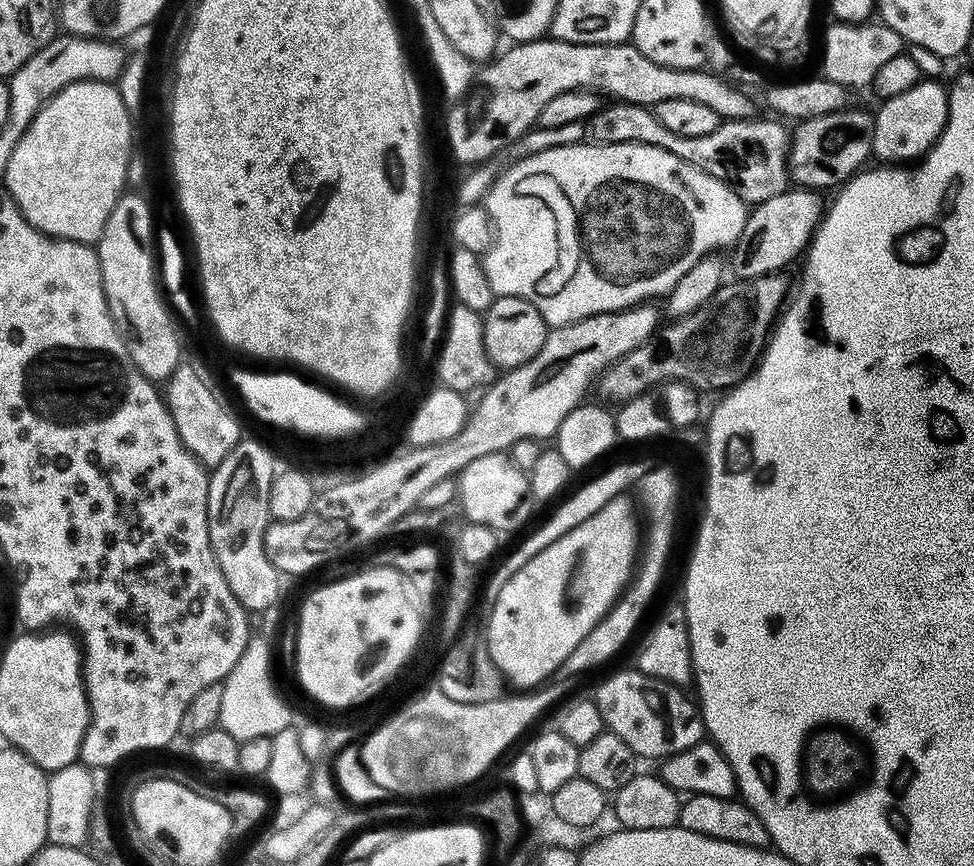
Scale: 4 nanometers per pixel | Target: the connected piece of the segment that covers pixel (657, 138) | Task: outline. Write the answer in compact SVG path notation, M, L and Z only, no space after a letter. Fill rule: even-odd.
M614 102L610 108L601 107L593 116L578 122L570 122L566 126L533 127L531 130L513 140L510 145L513 161L526 156L533 156L547 148L557 148L567 144L649 144L664 148L670 154L698 166L706 174L720 181L729 180L731 186L745 204L755 206L769 200L774 194L785 191L789 187L788 150L790 132L779 124L781 121L760 120L725 120L710 134L702 138L683 138L666 130L662 126L651 107L643 104L627 104Z

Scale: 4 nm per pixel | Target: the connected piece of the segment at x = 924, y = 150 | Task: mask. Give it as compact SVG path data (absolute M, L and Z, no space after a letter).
M928 78L915 84L906 94L898 94L894 98L883 101L880 110L874 114L872 125L872 156L884 166L908 166L928 155L930 149L936 144L936 139L943 134L948 124L948 94L949 89L944 88L935 79Z

